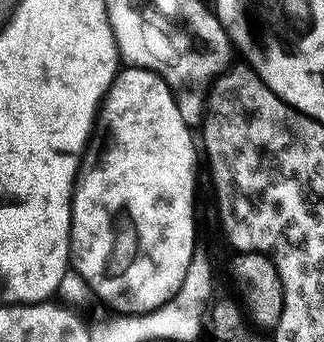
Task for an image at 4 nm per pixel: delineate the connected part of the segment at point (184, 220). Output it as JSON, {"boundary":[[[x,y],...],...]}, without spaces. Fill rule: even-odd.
{"boundary":[[[129,66],[121,69],[115,80],[110,84],[108,95],[100,104],[98,121],[94,127],[94,133],[88,143],[87,151],[80,164],[80,172],[76,176],[76,184],[72,192],[72,227],[68,233],[68,252],[70,255],[71,269],[86,280],[89,289],[97,299],[99,297],[117,315],[146,314],[158,309],[182,286],[186,275],[186,268],[190,265],[191,254],[198,245],[196,227],[198,221],[195,218],[195,208],[198,201],[196,194],[196,150],[198,154],[198,142],[192,139],[193,127],[188,126],[182,120],[178,112],[174,96],[169,93],[168,87],[163,85],[160,78],[149,70],[140,67]]]}

